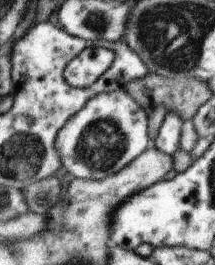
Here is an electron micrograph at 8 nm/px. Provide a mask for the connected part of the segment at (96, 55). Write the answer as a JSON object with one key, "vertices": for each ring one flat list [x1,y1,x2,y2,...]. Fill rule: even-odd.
{"vertices":[[105,47,84,48,63,68,63,80,76,89,89,87,111,64,114,52]]}

